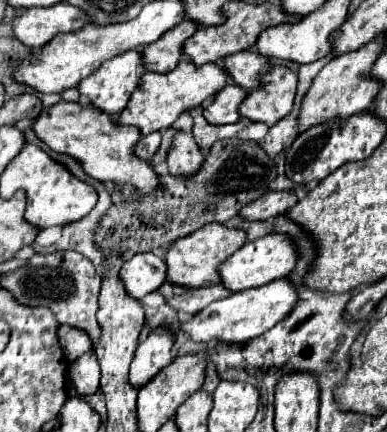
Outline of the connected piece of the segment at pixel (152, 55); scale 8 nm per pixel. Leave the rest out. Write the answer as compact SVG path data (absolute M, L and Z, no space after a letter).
M183 20L183 22L179 22L179 26L167 30L167 34L163 34L163 38L159 38L155 44L145 46L141 52L143 68L151 70L151 72L173 70L175 64L179 62L185 40L193 34L193 30L197 30L195 22Z

